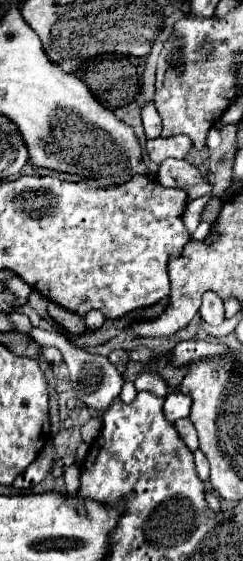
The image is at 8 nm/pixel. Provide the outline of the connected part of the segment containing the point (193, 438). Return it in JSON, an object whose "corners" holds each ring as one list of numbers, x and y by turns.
{"corners":[[179,419,175,423,175,429,179,433,179,437,183,439,183,443,189,447,189,451,197,449,197,431,193,427,193,423,189,419]]}

